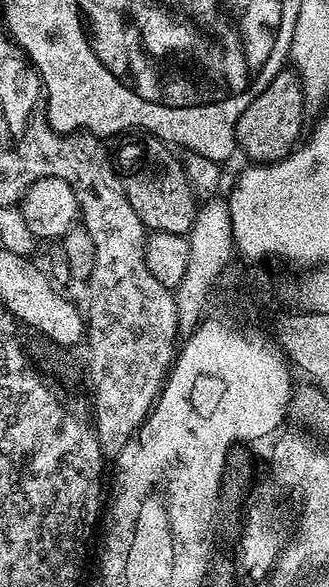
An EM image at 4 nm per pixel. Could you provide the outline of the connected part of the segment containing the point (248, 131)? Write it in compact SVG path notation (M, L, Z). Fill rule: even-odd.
M285 67L278 75L274 75L274 79L257 95L254 103L250 103L246 111L242 111L236 124L236 144L239 152L244 152L249 157L247 160L252 163L282 160L287 153L297 148L305 132L304 113L306 114L306 106L300 77L295 69Z

